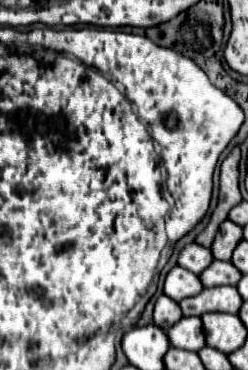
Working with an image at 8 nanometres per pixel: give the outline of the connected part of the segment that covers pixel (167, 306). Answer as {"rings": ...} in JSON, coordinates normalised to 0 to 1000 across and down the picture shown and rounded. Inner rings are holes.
{"rings":[[[649,797],[625,819],[625,846],[617,846],[617,873],[673,895],[690,878],[706,878],[738,857],[722,819],[681,808],[673,797]]]}

